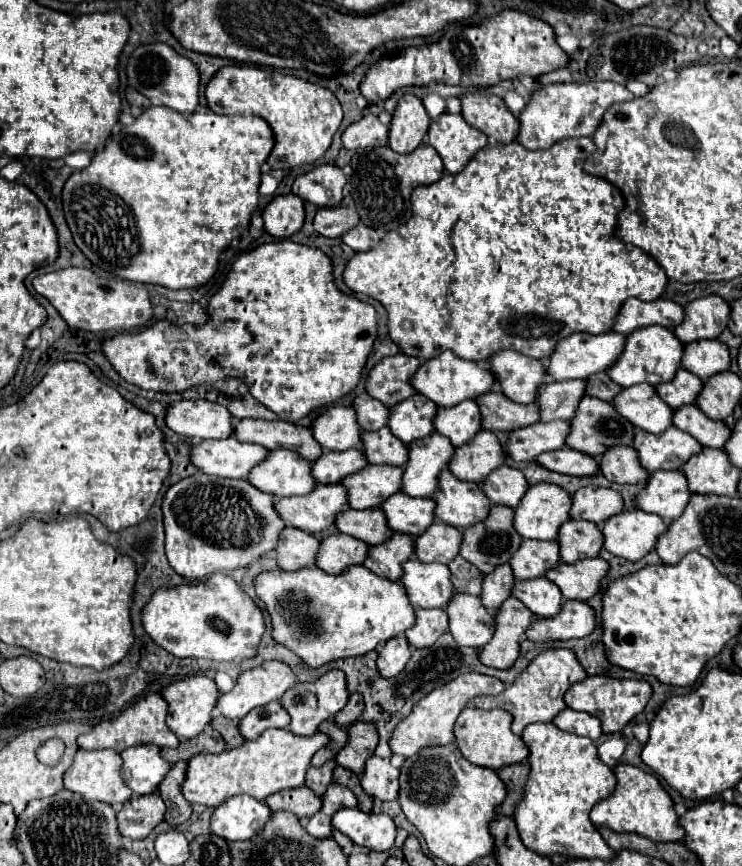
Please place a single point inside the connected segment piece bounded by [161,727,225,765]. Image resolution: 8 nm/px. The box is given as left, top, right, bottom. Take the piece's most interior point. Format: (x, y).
(209, 741)

